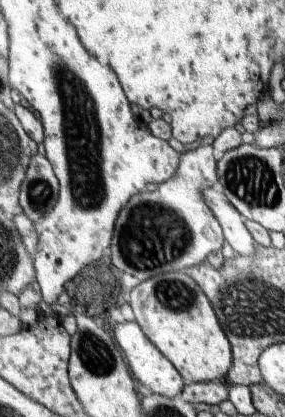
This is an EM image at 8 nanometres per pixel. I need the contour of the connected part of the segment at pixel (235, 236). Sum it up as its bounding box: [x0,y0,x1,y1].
[203,188,257,257]

